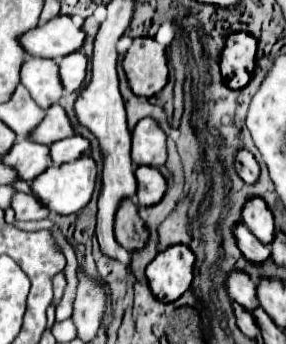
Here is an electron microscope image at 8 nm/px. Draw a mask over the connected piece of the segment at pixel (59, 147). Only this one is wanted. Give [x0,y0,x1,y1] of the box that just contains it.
[51,136,91,164]

